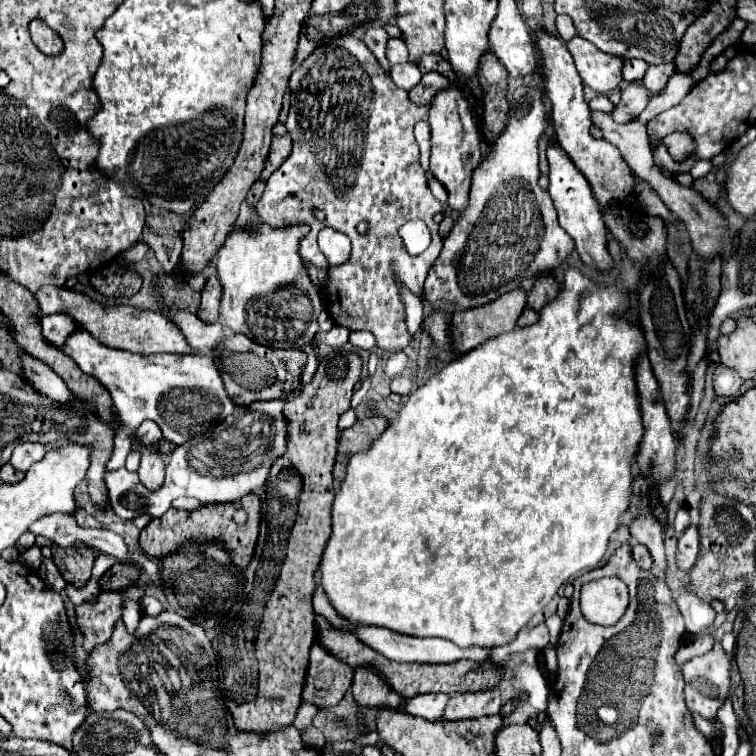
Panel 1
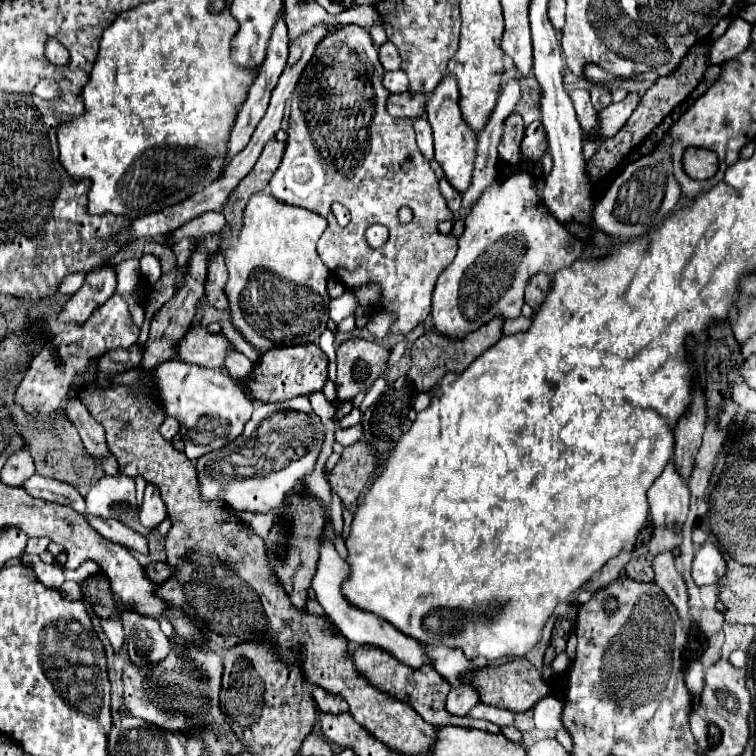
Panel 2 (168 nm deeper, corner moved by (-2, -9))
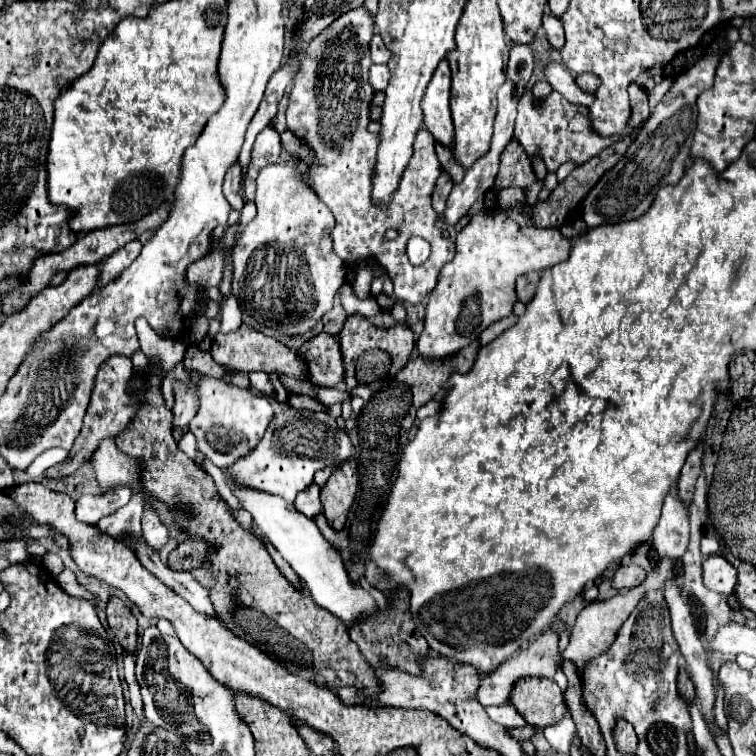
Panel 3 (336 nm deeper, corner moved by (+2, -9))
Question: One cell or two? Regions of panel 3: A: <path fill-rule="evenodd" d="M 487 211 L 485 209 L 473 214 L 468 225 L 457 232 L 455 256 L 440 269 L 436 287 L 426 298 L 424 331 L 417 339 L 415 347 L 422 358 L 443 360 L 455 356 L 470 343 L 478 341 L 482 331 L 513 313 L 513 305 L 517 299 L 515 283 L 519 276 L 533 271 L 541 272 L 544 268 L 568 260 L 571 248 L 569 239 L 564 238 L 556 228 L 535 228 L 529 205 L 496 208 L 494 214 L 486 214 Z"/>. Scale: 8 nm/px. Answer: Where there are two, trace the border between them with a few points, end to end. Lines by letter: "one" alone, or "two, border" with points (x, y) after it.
A: one

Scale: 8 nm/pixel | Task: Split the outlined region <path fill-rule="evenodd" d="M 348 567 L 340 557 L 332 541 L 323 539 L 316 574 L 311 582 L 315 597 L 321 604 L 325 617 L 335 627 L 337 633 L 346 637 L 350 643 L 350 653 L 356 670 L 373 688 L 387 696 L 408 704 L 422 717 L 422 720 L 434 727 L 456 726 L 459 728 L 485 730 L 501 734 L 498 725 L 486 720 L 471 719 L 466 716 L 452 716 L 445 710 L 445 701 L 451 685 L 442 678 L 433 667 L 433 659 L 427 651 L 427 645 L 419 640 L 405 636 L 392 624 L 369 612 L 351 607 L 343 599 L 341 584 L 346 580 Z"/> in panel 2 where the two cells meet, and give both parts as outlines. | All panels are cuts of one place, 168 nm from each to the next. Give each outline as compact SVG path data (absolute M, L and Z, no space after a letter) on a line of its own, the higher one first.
M323 539L311 588L316 593L316 600L321 604L325 617L332 623L337 633L345 636L346 641L349 641L350 644L355 643L379 648L379 651L384 651L387 655L393 656L400 664L404 664L408 668L418 669L425 667L425 665L433 665L433 659L429 651L427 651L427 645L420 643L419 640L405 636L397 628L394 628L392 624L386 623L386 620L379 618L379 616L351 607L351 604L343 599L341 584L346 580L347 573L346 562L336 551L333 542Z
M350 644L350 653L356 670L362 678L368 681L373 688L384 692L387 696L408 704L422 717L422 720L434 727L456 726L459 728L485 730L494 734L501 734L498 725L491 724L486 720L471 719L466 716L452 716L445 710L445 701L451 690L451 685L442 678L434 669L433 665L414 669L400 664L393 656L387 655L379 648L368 645Z

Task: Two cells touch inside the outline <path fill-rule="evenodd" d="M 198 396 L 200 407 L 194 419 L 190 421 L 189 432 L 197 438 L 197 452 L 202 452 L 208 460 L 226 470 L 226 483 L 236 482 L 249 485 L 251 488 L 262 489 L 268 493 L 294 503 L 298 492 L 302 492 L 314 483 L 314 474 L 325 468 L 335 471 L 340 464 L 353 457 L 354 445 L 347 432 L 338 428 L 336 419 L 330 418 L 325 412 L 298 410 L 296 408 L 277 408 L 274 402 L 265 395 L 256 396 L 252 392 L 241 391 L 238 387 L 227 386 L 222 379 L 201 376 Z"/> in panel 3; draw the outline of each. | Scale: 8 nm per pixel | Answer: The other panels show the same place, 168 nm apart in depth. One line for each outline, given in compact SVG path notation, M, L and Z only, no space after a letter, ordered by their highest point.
M205 375L201 376L197 393L200 407L190 421L189 432L197 438L197 452L202 452L218 468L226 470L261 443L274 419L277 406L265 395L256 396L238 387L227 386L222 379Z
M276 408L266 435L257 444L253 452L238 459L237 463L226 469L226 483L236 482L249 485L251 488L262 489L268 493L294 503L298 492L302 492L314 483L314 474L325 468L335 471L340 464L353 457L354 445L347 432L336 426L336 419L330 418L325 412L298 410L296 408Z

